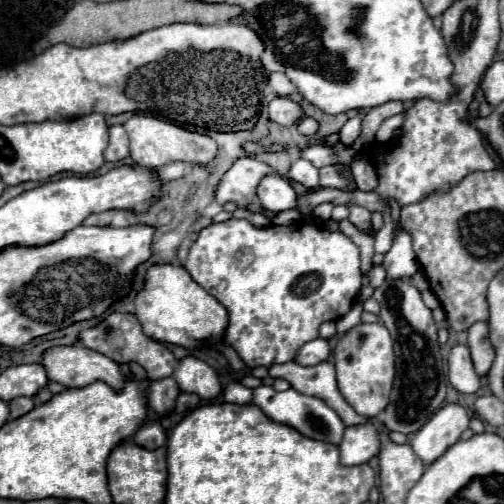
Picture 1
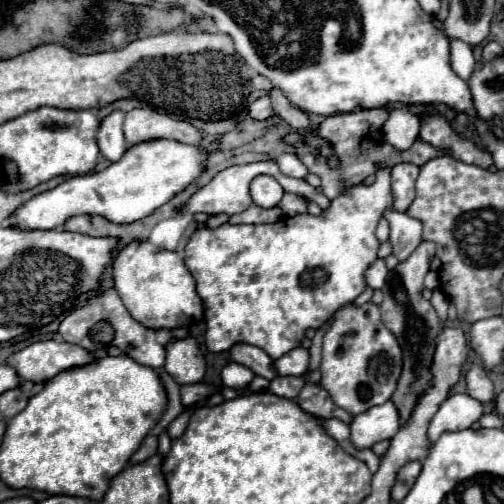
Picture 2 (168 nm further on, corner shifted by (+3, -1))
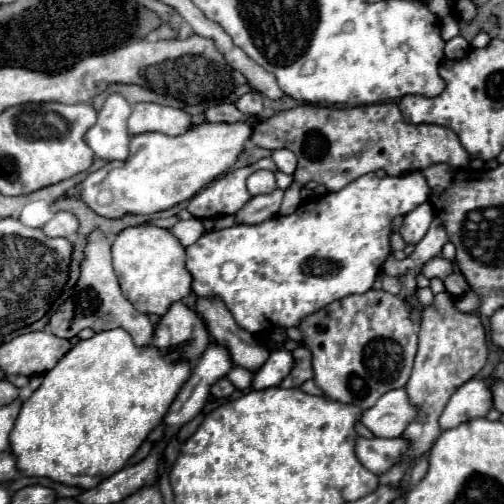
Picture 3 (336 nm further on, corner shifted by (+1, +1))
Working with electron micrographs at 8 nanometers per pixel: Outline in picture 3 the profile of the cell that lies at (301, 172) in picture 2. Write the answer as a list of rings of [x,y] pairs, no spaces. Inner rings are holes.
[[[285,148],[283,150],[273,150],[271,158],[275,160],[275,164],[277,164],[277,168],[281,172],[295,174],[295,170],[297,170],[297,156],[291,150],[285,150]]]

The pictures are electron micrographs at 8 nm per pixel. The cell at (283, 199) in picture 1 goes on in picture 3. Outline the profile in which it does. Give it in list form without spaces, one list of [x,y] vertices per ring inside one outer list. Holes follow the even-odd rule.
[[[259,170],[253,172],[247,178],[247,190],[251,192],[251,196],[261,196],[261,194],[271,194],[273,190],[277,190],[277,182],[275,182],[275,174],[269,170]]]

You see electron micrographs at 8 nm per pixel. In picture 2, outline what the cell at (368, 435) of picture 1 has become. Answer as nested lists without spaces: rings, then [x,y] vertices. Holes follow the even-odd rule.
[[[387,400],[385,404],[381,406],[373,406],[369,408],[365,414],[357,414],[351,422],[351,442],[357,446],[357,448],[371,448],[375,442],[381,442],[381,440],[391,440],[397,430],[401,428],[401,418],[397,414],[397,408],[393,406],[391,400]]]

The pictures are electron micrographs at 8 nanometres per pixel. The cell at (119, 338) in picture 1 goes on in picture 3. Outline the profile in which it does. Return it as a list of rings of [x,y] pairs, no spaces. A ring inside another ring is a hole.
[[[99,230],[87,236],[85,260],[81,264],[81,278],[75,284],[73,294],[59,306],[59,310],[49,320],[49,330],[59,338],[75,338],[83,328],[91,328],[93,332],[105,332],[113,328],[123,328],[131,334],[133,342],[141,348],[153,344],[153,324],[147,314],[137,312],[131,302],[123,296],[117,276],[111,266],[111,240]]]

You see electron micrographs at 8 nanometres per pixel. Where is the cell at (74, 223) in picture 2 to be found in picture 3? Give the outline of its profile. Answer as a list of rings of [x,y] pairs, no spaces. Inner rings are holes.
[[[57,212],[57,214],[43,226],[43,232],[45,232],[47,236],[51,236],[51,238],[55,238],[55,236],[67,238],[67,236],[75,234],[77,230],[79,230],[79,220],[77,220],[77,216],[73,216],[71,212]]]

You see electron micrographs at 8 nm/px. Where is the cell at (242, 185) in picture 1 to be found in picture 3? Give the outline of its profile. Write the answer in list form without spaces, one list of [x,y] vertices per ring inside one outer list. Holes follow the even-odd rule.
[[[263,158],[251,166],[245,168],[237,168],[231,170],[219,178],[215,178],[209,186],[205,186],[203,190],[199,190],[191,200],[187,210],[195,216],[195,218],[219,218],[225,214],[237,214],[247,202],[249,202],[249,190],[245,186],[247,178],[257,172],[257,170],[271,170],[277,172],[277,166],[271,158]]]

